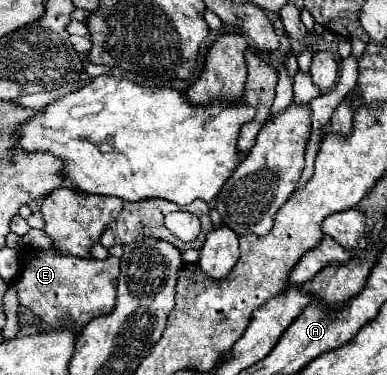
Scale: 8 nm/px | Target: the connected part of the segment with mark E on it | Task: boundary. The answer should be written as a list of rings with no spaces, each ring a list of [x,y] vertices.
[[[54,250],[24,252],[22,274],[16,282],[20,304],[30,308],[52,328],[84,328],[92,318],[110,314],[116,306],[116,278],[120,272],[120,260],[108,256],[108,260],[76,258],[56,254]]]

